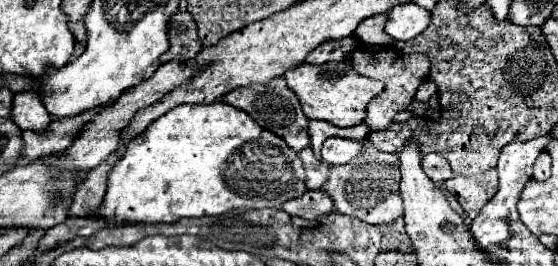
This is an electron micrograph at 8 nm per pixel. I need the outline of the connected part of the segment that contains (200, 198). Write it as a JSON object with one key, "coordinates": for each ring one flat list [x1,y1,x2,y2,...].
{"coordinates":[[213,102,213,104,181,104,177,108,173,108,171,112,163,114,161,118,157,118,141,136,135,136,127,146,125,146,125,154,119,158,119,162,111,168,109,178,107,178,107,192,105,198,101,202,101,206,97,210,91,212,91,216,95,218,105,218,105,220,113,220,117,224,157,224,157,222,177,222,181,218,201,218,207,214,223,214,229,208,279,208,283,202,287,202,289,198,297,198,301,196,307,188,305,188,305,170,301,166,301,160,297,158,297,152,291,150,289,146,285,146,285,142,277,136,273,136,273,132,263,130,257,126,257,122,253,122,253,118,249,118,249,114,245,114,243,110,237,110,225,102]]}

